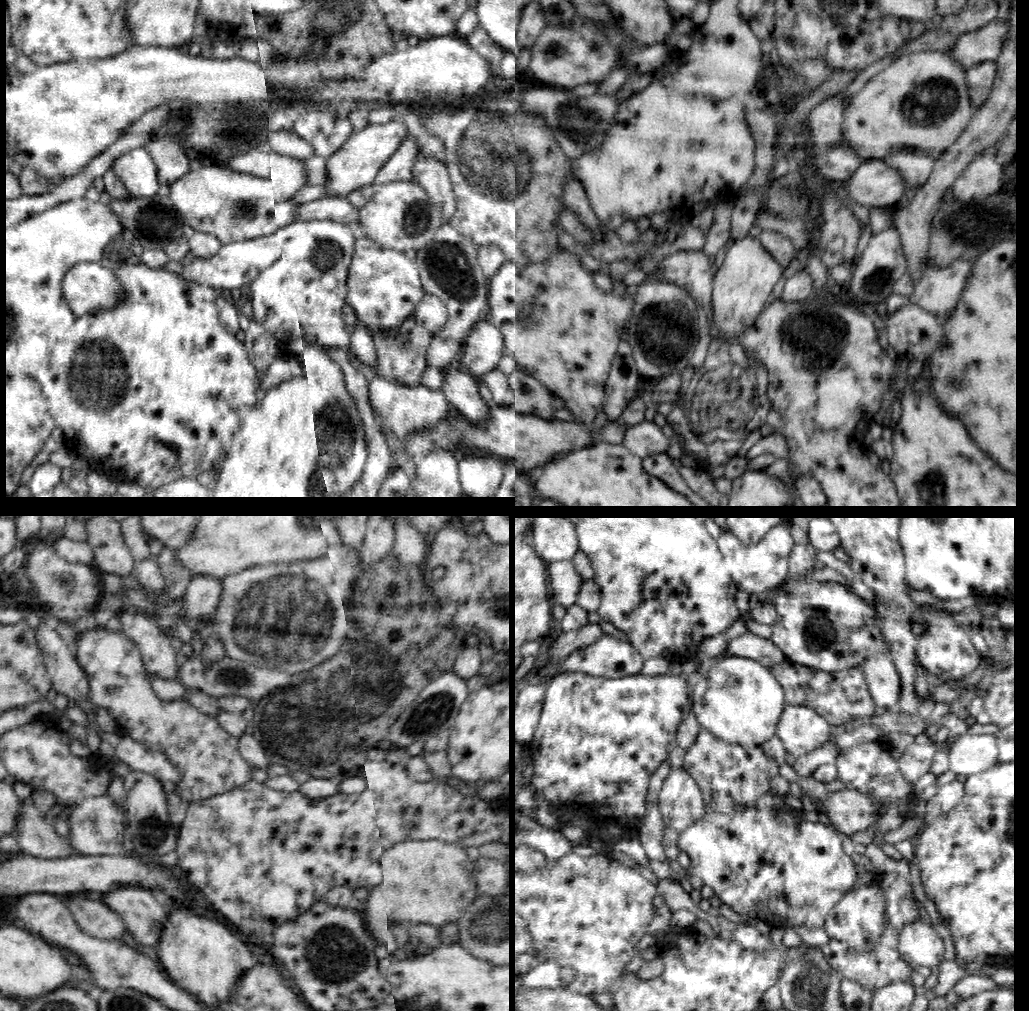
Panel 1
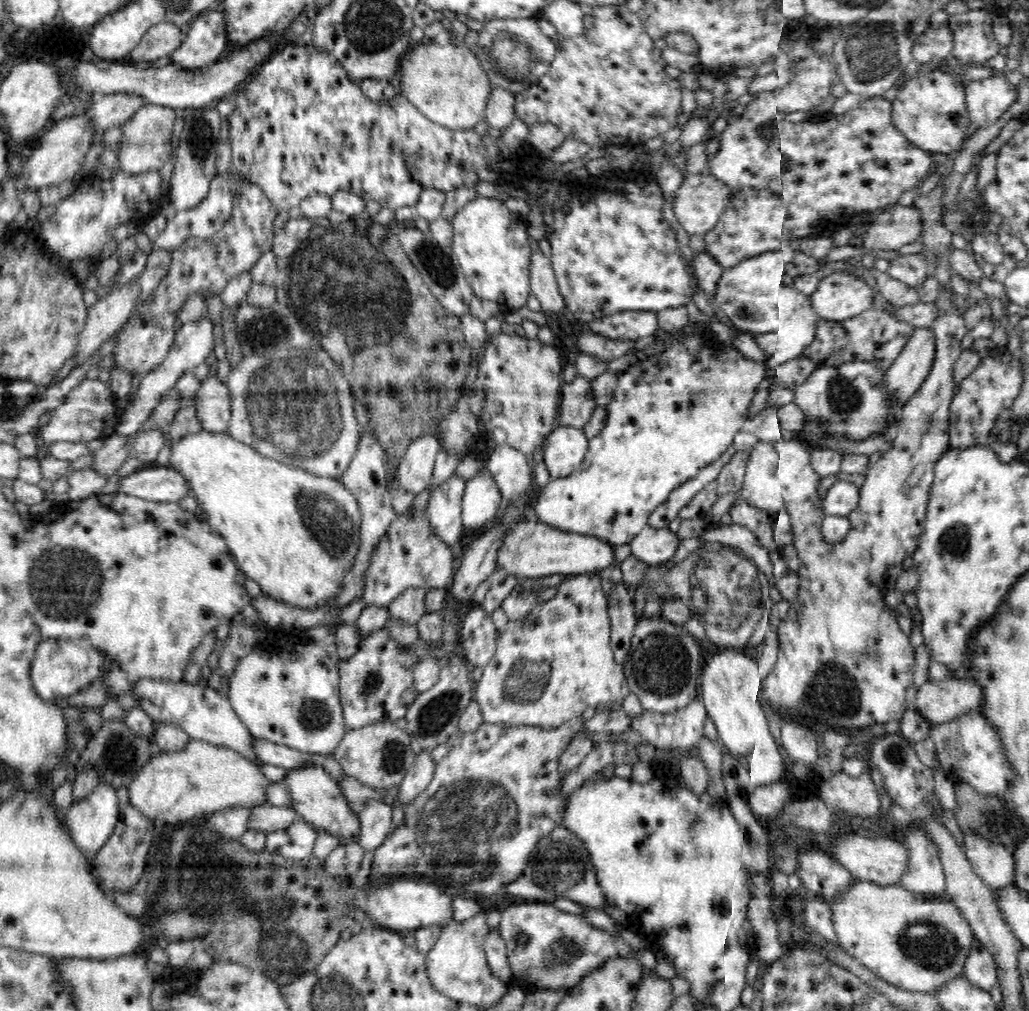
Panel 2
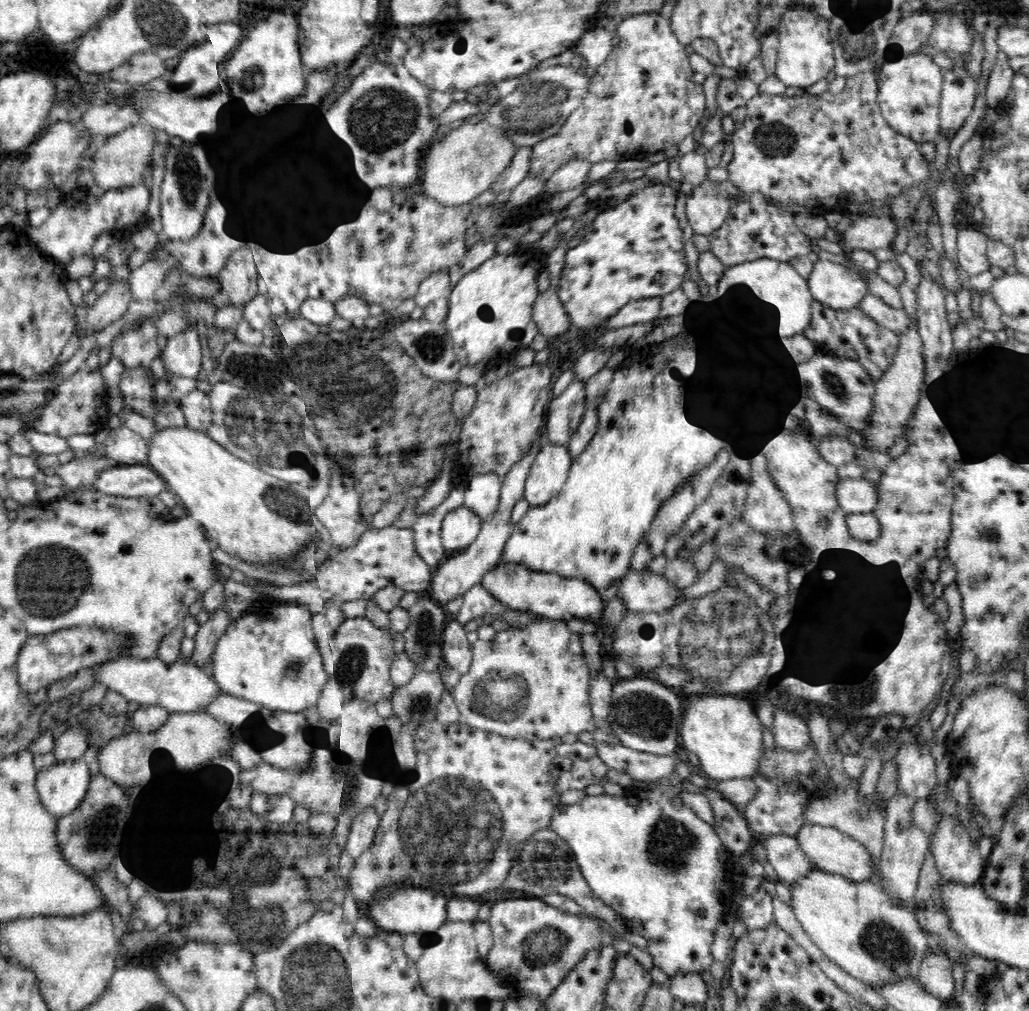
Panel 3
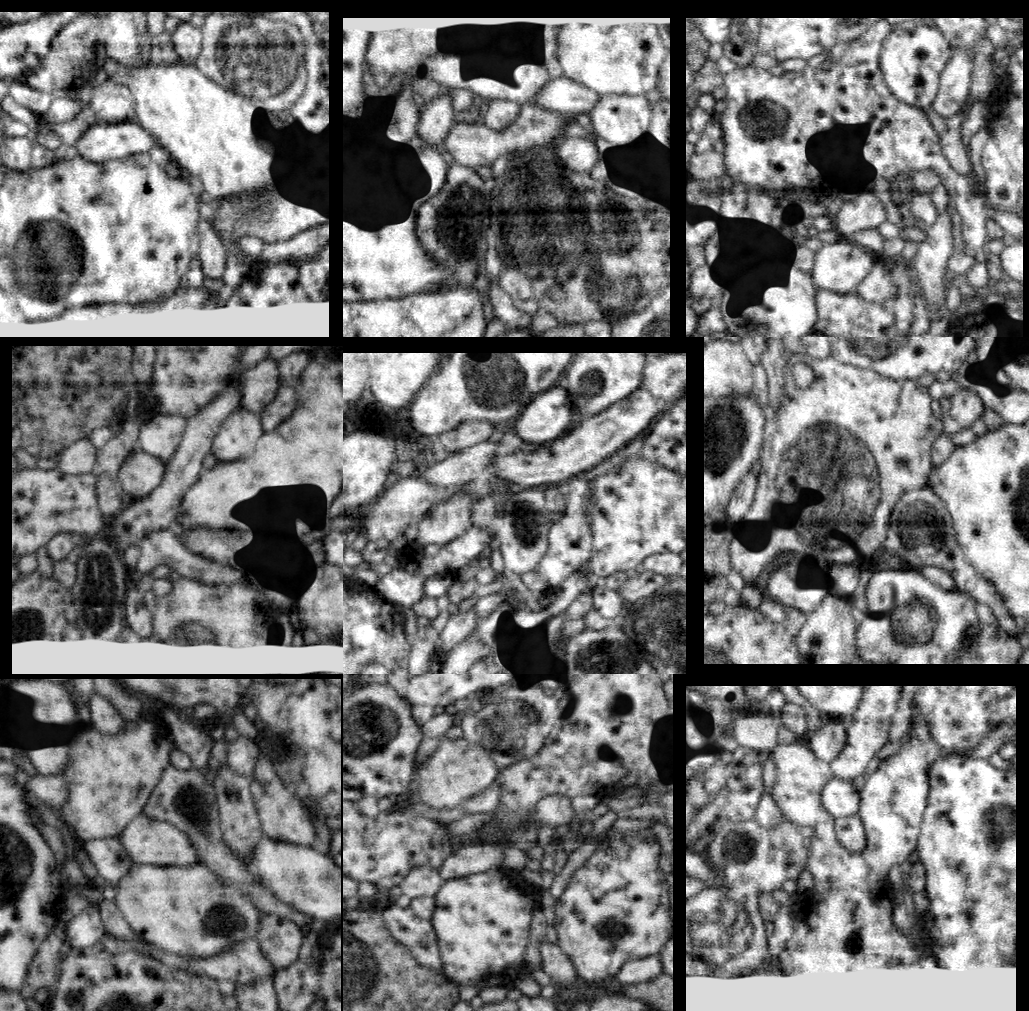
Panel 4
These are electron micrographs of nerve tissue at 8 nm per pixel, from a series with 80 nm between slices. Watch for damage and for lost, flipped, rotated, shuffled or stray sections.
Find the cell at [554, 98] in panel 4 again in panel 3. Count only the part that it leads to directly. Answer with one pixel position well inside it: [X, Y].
[236, 713]

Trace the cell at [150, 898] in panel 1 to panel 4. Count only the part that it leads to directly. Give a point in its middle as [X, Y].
[543, 420]

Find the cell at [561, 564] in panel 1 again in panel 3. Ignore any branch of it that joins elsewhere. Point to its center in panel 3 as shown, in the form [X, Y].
[565, 414]

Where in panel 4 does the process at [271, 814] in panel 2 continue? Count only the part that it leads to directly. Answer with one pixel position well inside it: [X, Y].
[720, 438]

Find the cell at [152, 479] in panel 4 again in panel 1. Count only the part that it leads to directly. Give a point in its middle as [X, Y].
[480, 477]

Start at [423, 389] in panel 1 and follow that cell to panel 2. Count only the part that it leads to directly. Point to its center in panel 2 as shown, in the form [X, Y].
[409, 554]

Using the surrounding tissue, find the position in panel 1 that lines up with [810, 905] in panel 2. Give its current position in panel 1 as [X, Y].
[812, 144]

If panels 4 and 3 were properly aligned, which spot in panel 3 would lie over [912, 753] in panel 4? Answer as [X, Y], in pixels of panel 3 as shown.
[928, 452]

